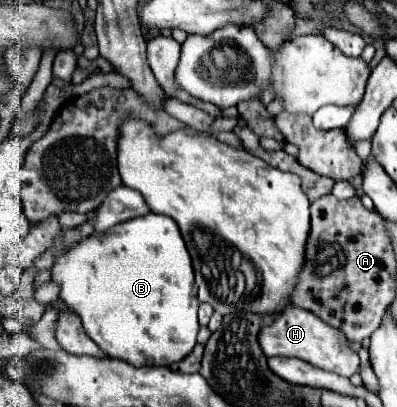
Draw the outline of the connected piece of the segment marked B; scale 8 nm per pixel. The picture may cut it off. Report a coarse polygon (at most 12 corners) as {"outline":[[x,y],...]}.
{"outline":[[147,214],[55,258],[59,298],[133,366],[197,344],[173,218]]}

